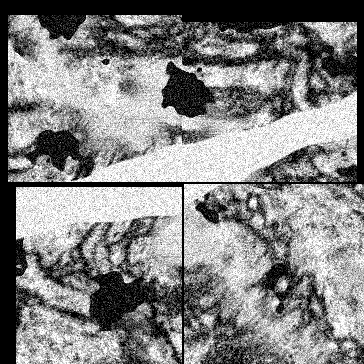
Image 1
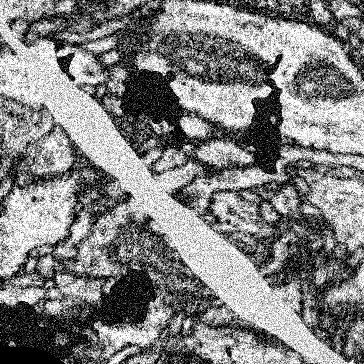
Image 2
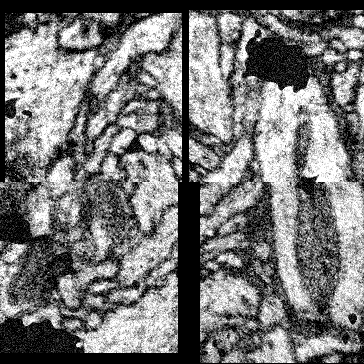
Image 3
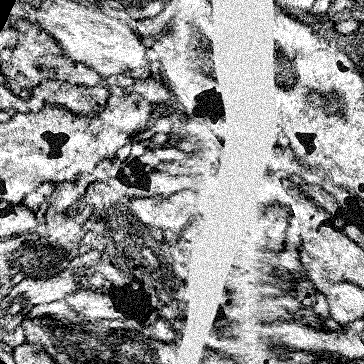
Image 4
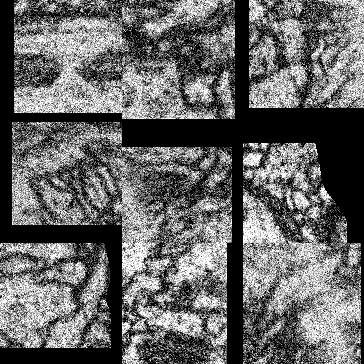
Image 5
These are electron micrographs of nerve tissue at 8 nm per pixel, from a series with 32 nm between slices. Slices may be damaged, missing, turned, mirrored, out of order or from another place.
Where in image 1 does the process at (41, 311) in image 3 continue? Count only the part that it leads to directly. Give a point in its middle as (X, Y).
(313, 335)

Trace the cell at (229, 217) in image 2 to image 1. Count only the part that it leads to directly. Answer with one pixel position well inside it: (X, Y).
(144, 263)

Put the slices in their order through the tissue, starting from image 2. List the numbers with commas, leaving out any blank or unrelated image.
2, 5, 4, 3, 1

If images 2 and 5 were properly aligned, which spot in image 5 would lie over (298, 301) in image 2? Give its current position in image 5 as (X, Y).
(124, 42)

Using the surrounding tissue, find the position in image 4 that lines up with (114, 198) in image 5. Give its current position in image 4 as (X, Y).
(288, 248)

